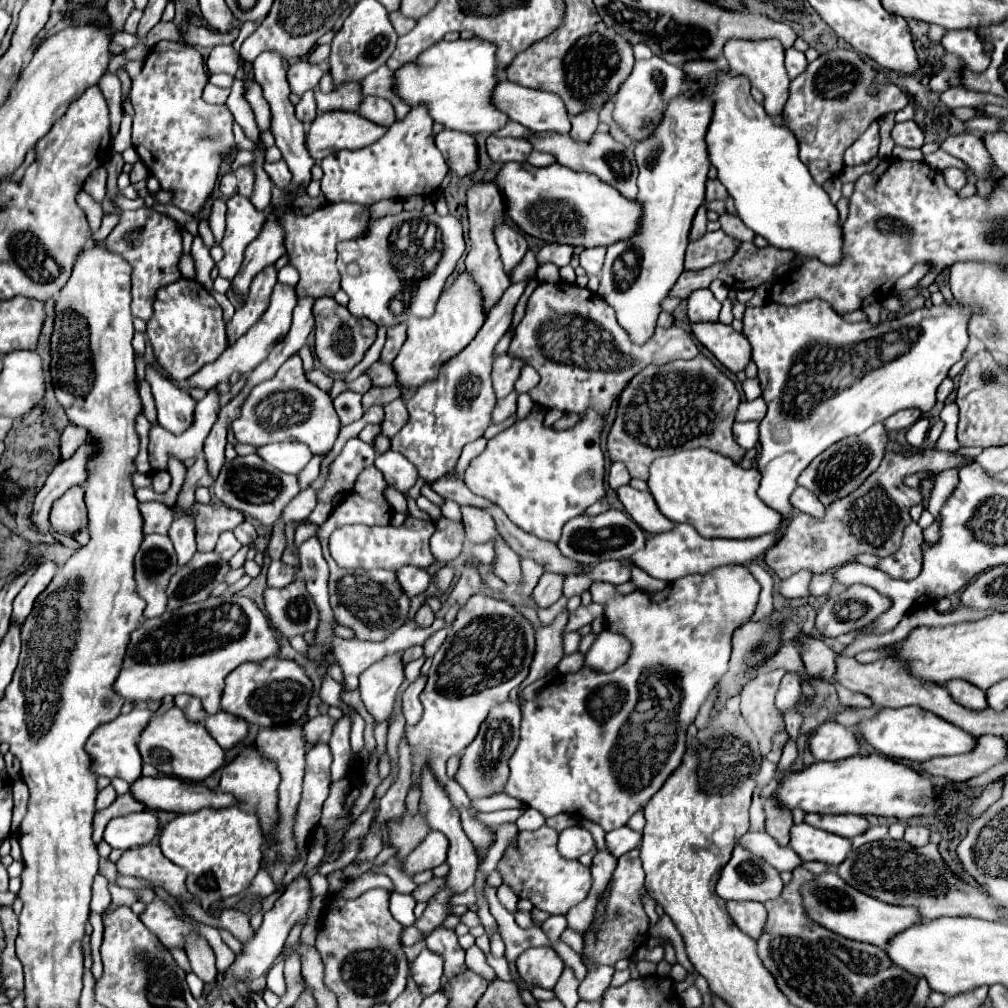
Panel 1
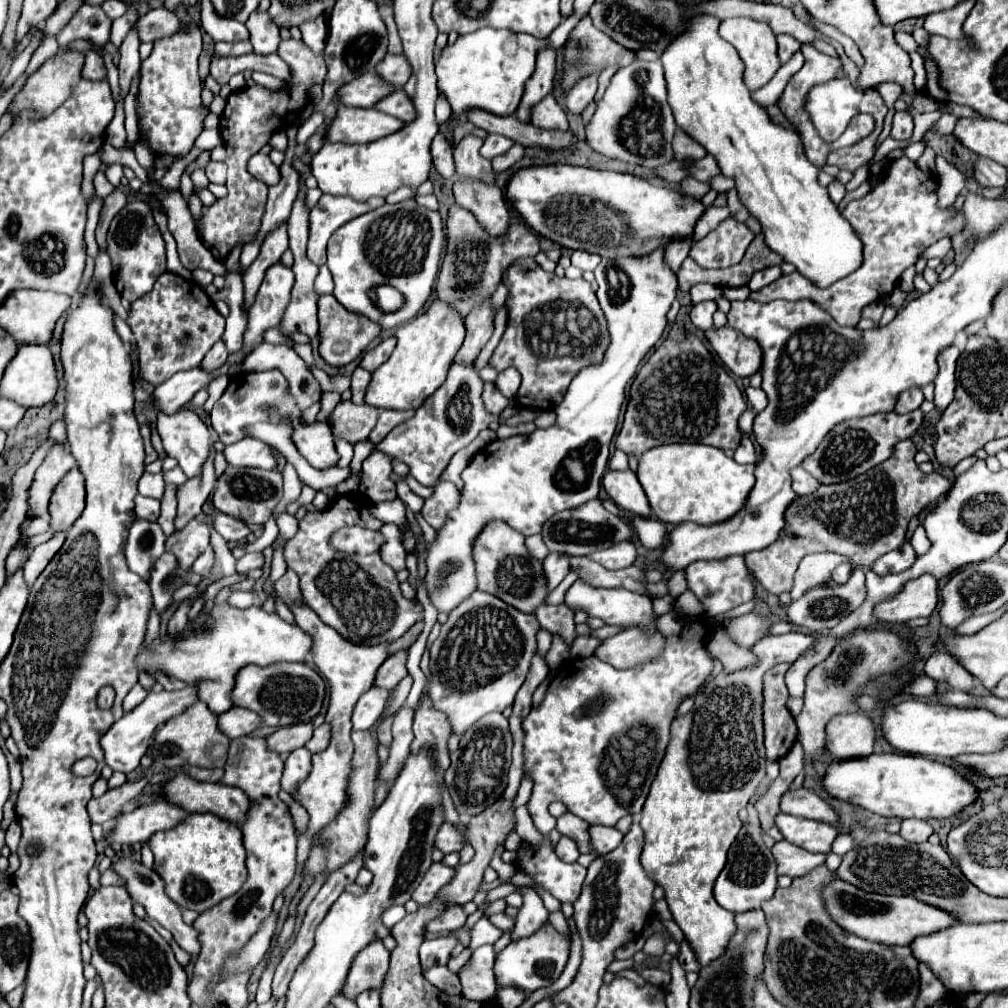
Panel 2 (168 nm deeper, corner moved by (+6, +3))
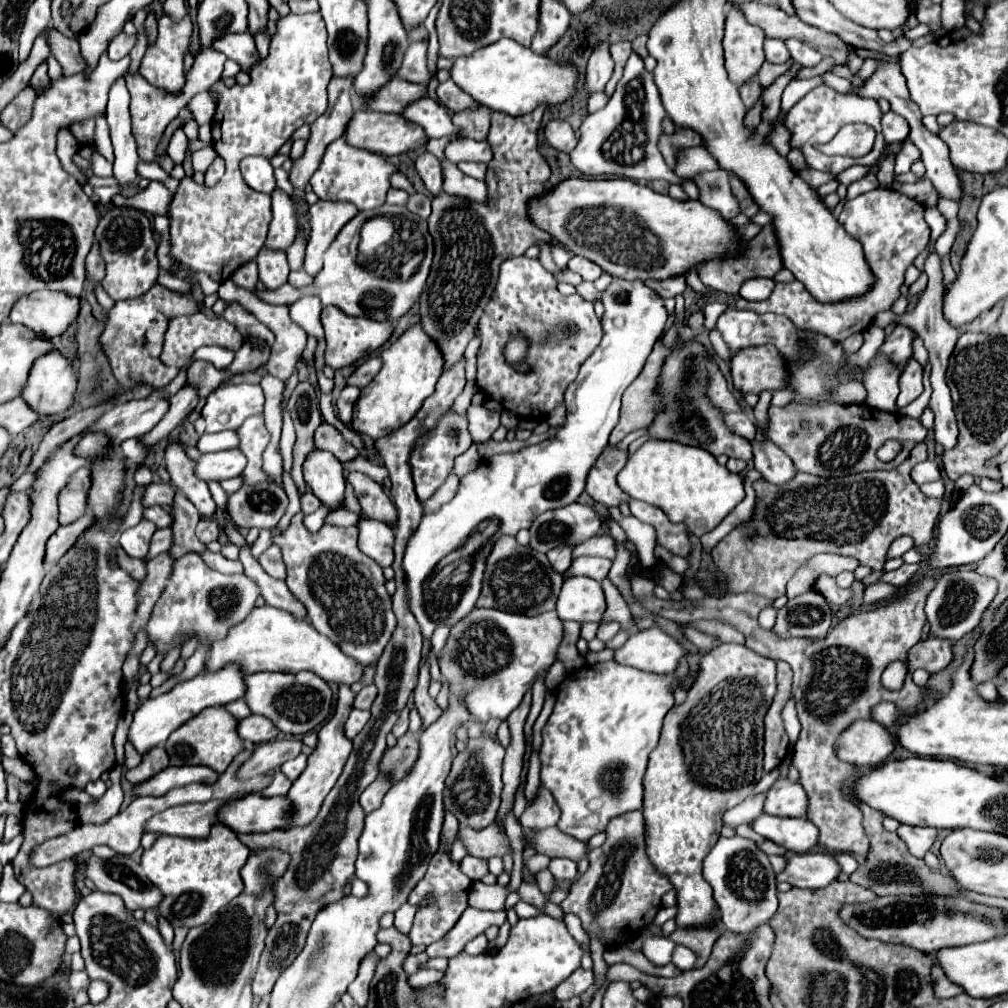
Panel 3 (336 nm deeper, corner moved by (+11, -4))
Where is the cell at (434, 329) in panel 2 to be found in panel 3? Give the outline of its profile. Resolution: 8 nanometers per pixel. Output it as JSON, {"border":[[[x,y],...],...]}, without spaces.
{"border":[[[421,324],[411,326],[399,340],[395,340],[389,348],[381,350],[383,366],[373,382],[361,390],[361,396],[355,404],[355,416],[351,426],[357,434],[365,434],[371,440],[379,440],[389,436],[393,430],[407,424],[423,400],[433,394],[433,388],[443,372],[443,356],[437,352],[437,344],[429,336],[425,336]]]}

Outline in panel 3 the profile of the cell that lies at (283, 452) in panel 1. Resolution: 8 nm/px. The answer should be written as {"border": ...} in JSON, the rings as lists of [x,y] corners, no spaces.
{"border":[[[221,450],[221,452],[209,452],[201,454],[195,466],[195,474],[201,476],[201,480],[223,480],[223,478],[235,478],[243,472],[247,464],[247,458],[237,450]]]}

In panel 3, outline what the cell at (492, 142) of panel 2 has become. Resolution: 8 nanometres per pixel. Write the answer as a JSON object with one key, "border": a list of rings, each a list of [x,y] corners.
{"border":[[[457,138],[451,140],[445,148],[445,158],[453,164],[459,162],[483,162],[487,164],[493,158],[493,152],[487,144],[487,140],[473,140],[473,138]]]}

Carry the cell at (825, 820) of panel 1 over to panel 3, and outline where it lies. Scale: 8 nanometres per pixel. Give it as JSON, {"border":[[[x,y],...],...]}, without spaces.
{"border":[[[779,778],[771,790],[765,794],[763,812],[773,816],[805,816],[807,812],[807,796],[799,782],[791,782],[789,778]]]}

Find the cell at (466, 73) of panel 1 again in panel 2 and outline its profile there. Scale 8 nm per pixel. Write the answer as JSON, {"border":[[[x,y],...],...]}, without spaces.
{"border":[[[490,27],[460,35],[456,43],[446,45],[440,59],[434,61],[438,91],[448,99],[454,115],[462,115],[470,109],[486,109],[488,113],[498,113],[498,117],[514,115],[524,83],[534,71],[538,49],[548,45],[548,41],[550,39],[536,39],[532,35]]]}

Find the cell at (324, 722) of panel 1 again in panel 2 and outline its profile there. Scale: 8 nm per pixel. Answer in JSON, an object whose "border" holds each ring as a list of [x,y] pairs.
{"border":[[[298,723],[288,727],[278,727],[272,735],[266,737],[268,747],[276,753],[292,753],[294,749],[304,747],[312,737],[312,723]]]}

